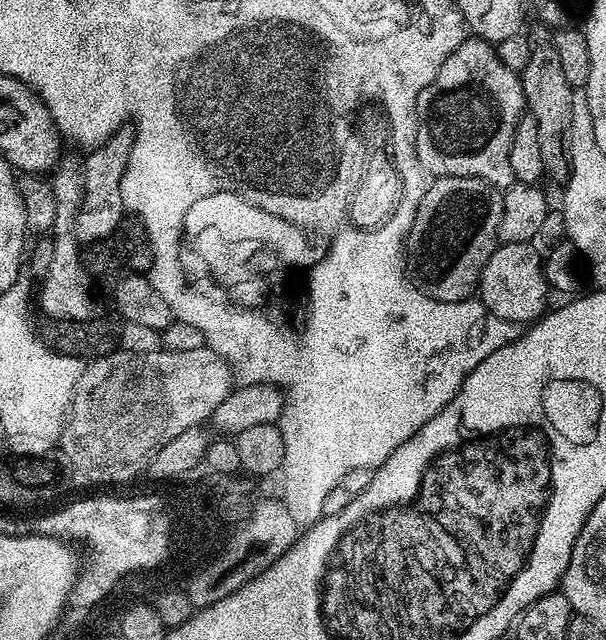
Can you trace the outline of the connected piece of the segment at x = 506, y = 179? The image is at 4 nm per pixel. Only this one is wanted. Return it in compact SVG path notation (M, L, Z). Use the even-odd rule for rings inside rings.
M466 39L442 63L438 75L418 95L416 104L416 150L425 174L441 177L477 177L498 190L514 184L510 171L510 143L525 112L524 82L515 69L506 67L490 41Z

